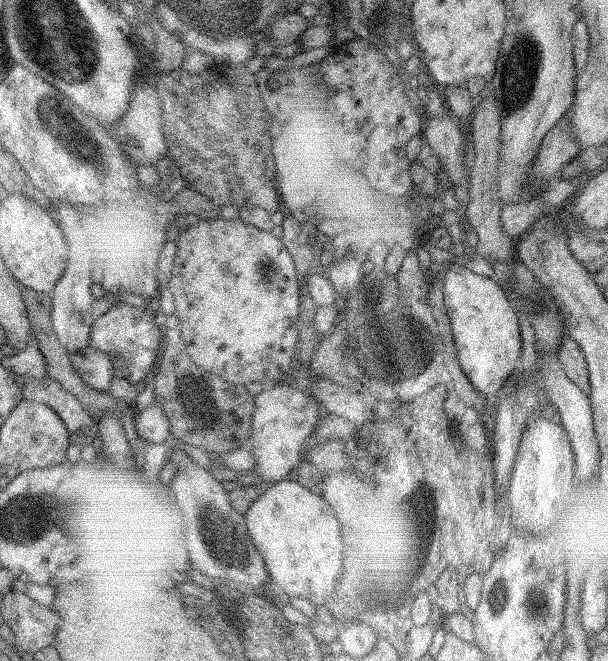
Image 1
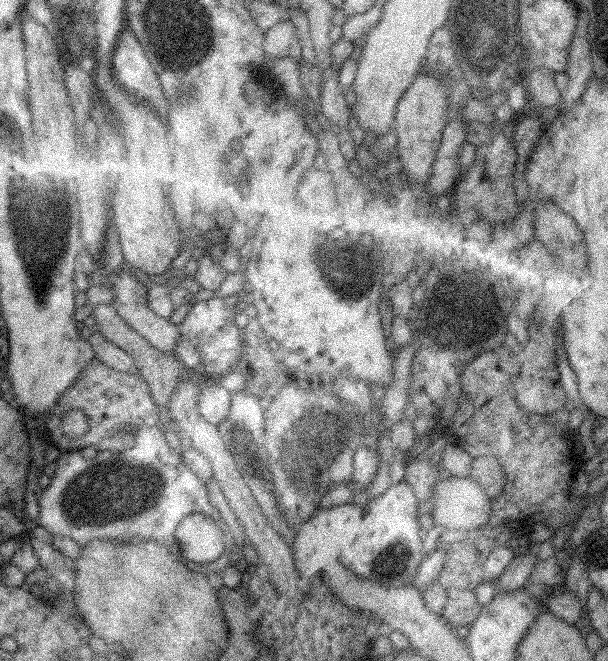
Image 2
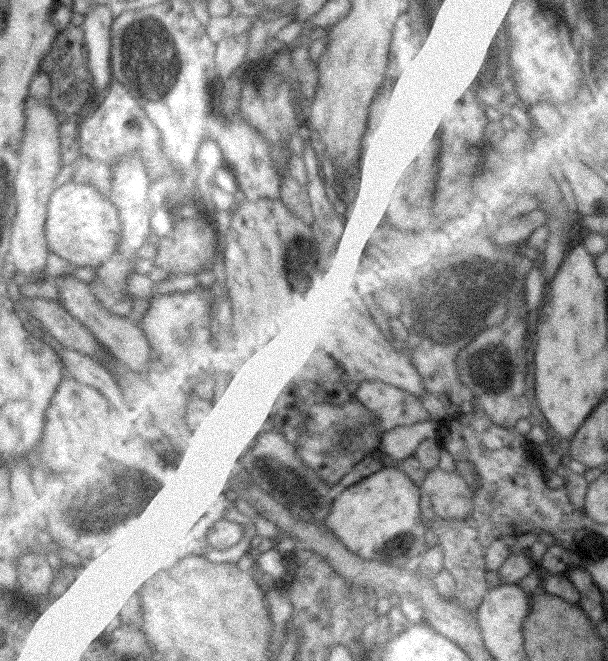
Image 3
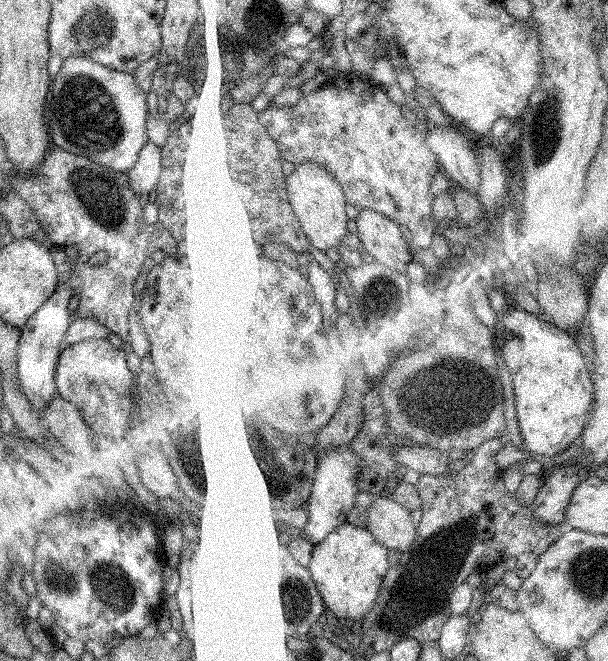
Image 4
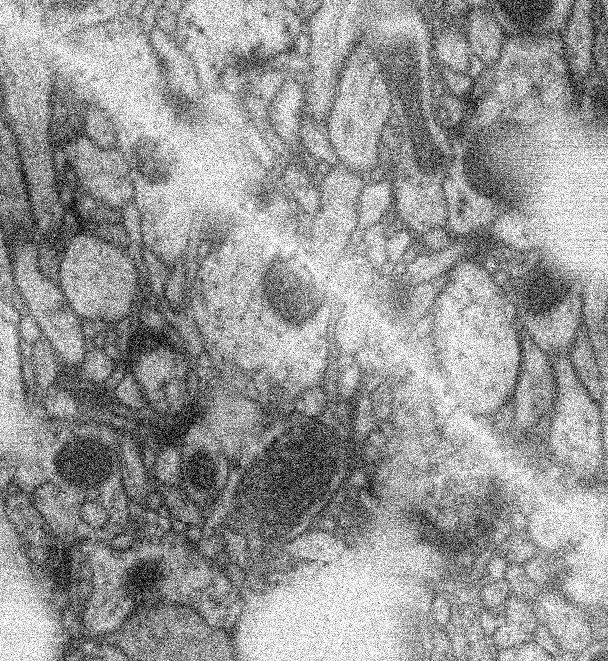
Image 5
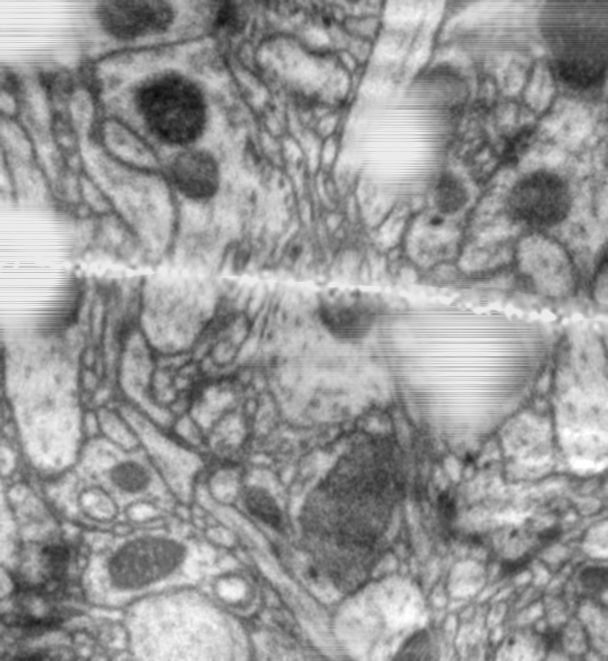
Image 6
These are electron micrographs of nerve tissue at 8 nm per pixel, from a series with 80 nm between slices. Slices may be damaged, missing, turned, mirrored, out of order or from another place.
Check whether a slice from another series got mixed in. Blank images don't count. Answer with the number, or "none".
none

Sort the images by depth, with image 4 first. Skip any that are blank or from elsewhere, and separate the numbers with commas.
4, 1, 3, 2, 6, 5

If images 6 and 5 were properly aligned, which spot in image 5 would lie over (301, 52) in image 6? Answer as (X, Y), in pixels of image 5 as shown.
(234, 5)

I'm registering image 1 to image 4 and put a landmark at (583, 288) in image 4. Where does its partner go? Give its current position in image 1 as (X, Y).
(517, 248)

